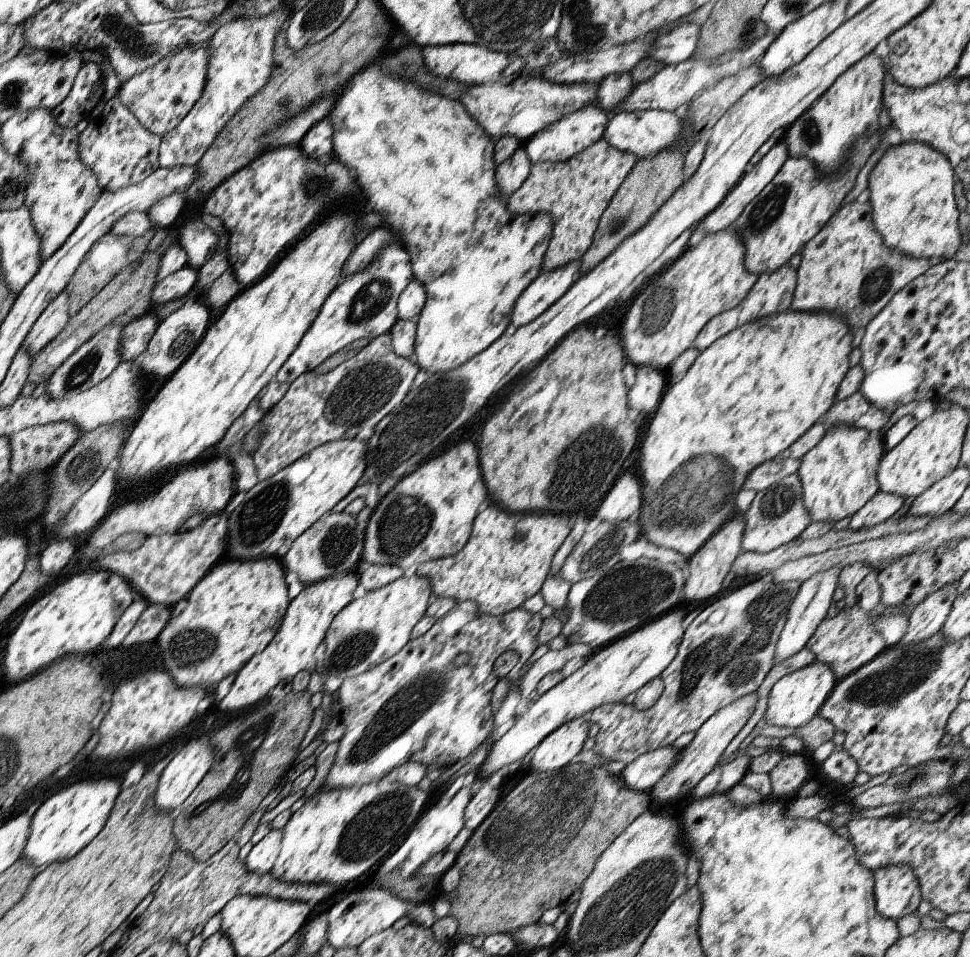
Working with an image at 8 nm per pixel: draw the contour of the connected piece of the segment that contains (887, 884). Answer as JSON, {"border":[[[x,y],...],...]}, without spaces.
{"border":[[[902,863],[878,867],[873,877],[875,907],[883,917],[897,921],[916,911],[922,887],[911,866]]]}

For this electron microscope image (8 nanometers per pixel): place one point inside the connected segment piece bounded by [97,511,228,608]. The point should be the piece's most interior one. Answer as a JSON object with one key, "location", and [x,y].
{"location":[166,567]}

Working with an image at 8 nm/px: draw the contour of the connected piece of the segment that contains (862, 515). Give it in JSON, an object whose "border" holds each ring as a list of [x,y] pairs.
{"border":[[[879,490],[856,514],[853,514],[848,527],[861,529],[876,526],[894,516],[904,501],[903,496]]]}

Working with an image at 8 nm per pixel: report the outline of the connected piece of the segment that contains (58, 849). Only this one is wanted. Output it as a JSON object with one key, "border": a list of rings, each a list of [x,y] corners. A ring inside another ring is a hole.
{"border":[[[96,776],[92,780],[76,781],[50,796],[33,814],[31,833],[22,858],[38,867],[78,854],[104,828],[122,790],[120,785],[118,778]]]}

